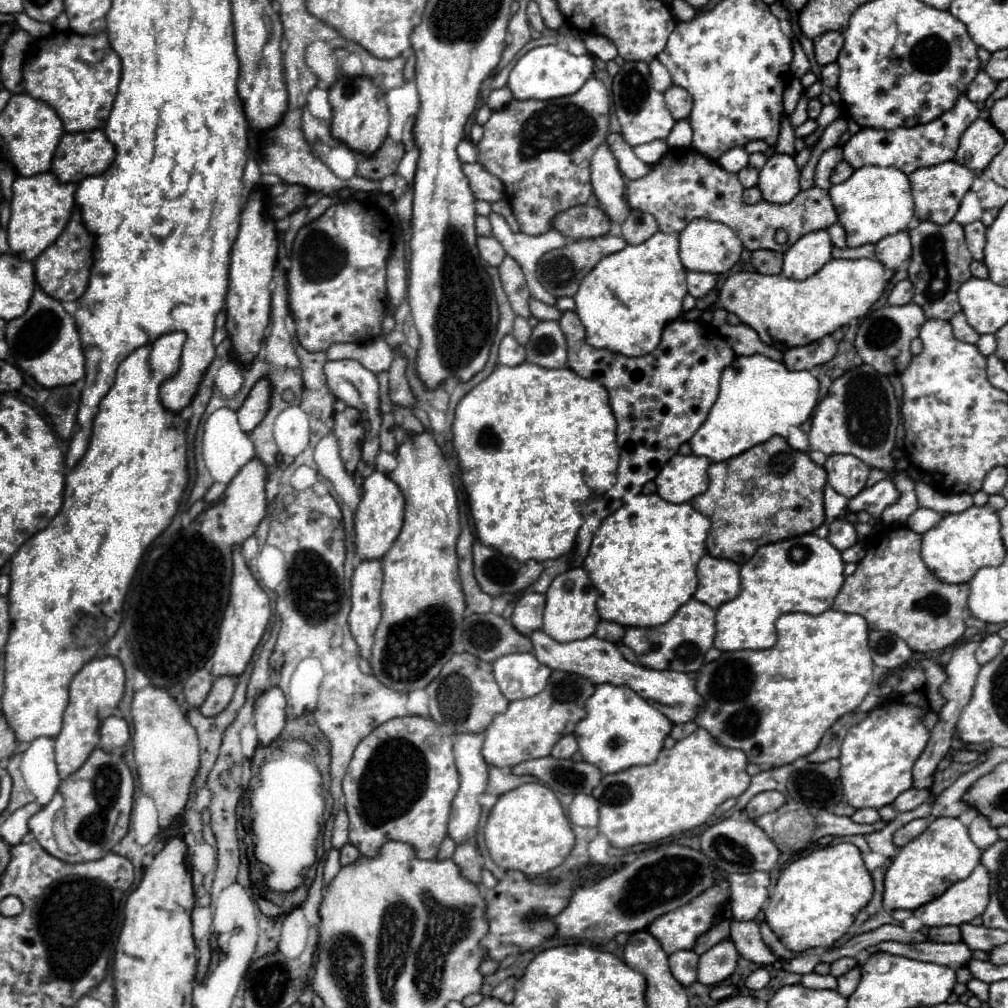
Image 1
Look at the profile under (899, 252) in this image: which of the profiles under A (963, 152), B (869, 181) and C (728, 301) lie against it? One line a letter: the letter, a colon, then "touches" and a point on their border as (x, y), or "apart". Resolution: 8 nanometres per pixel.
A: apart
B: touches (890, 235)
C: touches (881, 264)

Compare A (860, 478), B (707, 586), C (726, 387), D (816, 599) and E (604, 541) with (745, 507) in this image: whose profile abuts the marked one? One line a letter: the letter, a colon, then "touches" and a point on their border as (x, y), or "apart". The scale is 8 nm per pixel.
A: touches (826, 473)
B: touches (724, 558)
C: touches (750, 447)
D: touches (775, 541)
E: touches (709, 521)

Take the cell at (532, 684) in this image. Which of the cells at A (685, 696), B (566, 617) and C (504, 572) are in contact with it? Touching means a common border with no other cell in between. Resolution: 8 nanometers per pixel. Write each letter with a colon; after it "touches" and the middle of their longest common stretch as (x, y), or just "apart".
A: touches (541, 662)
B: apart
C: apart

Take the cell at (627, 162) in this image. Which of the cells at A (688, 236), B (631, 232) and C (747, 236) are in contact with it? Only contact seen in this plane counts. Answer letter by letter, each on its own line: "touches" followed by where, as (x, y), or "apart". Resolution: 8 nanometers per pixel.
A: apart
B: apart
C: touches (643, 176)

